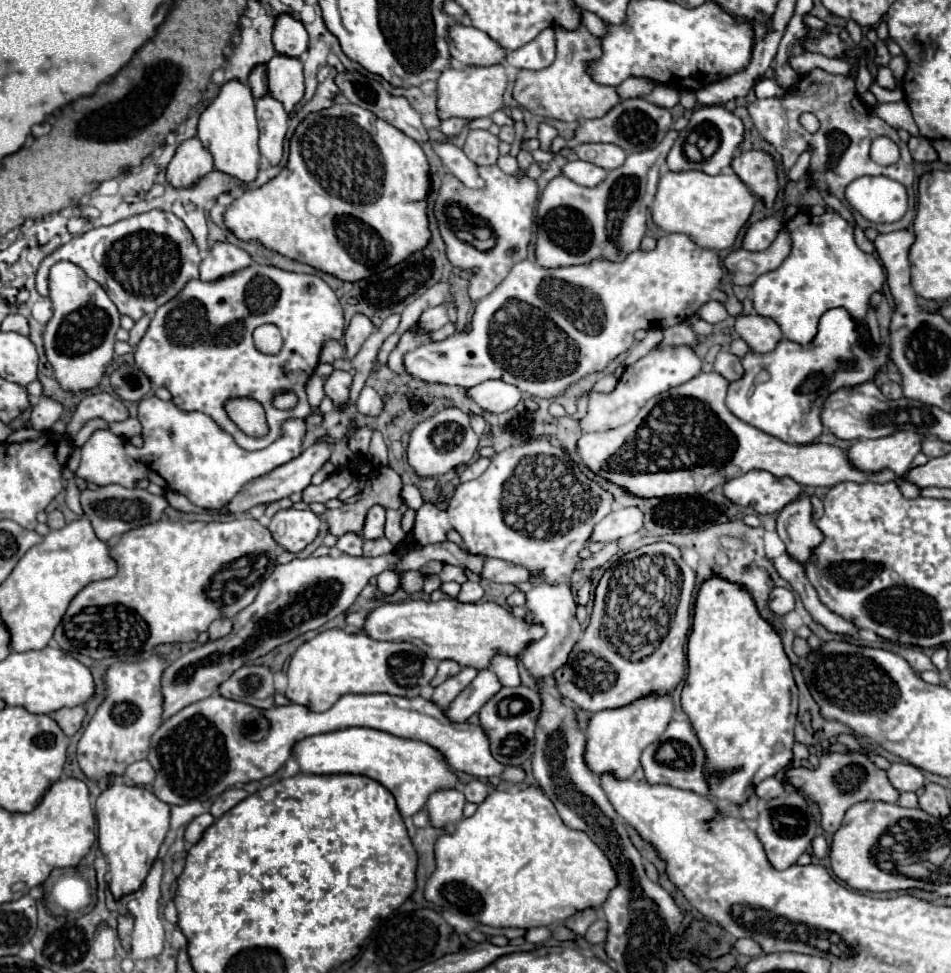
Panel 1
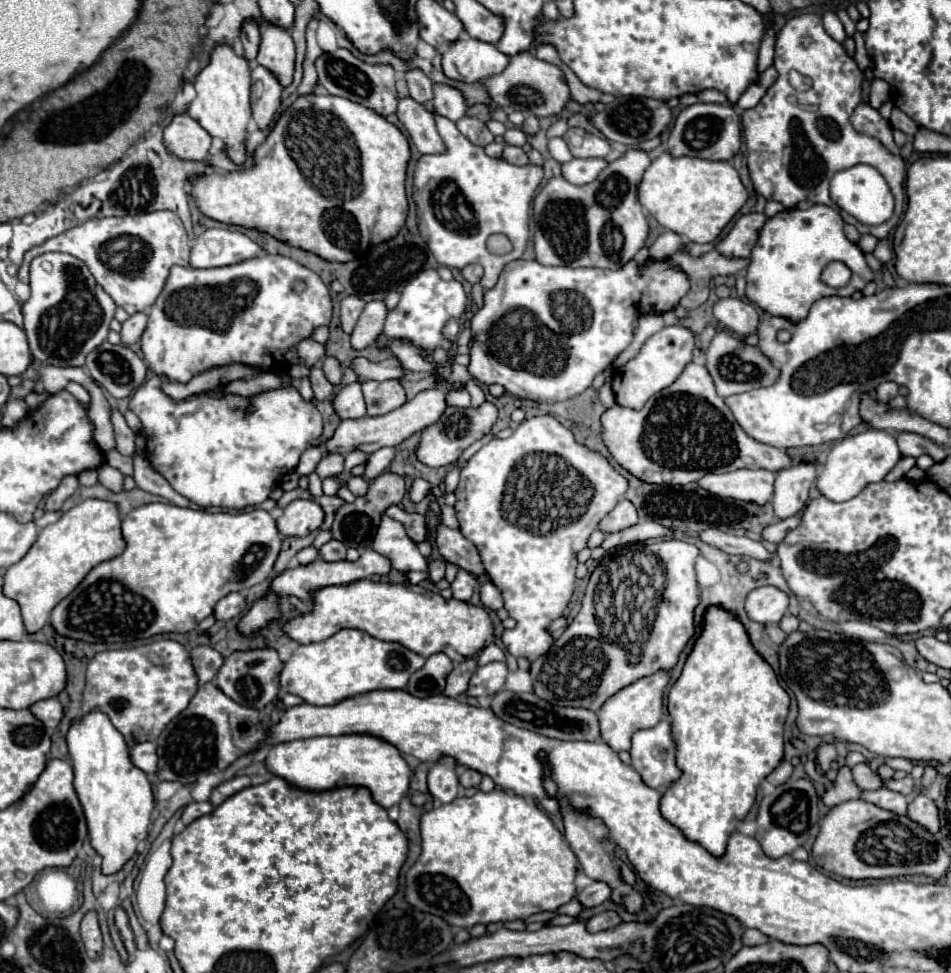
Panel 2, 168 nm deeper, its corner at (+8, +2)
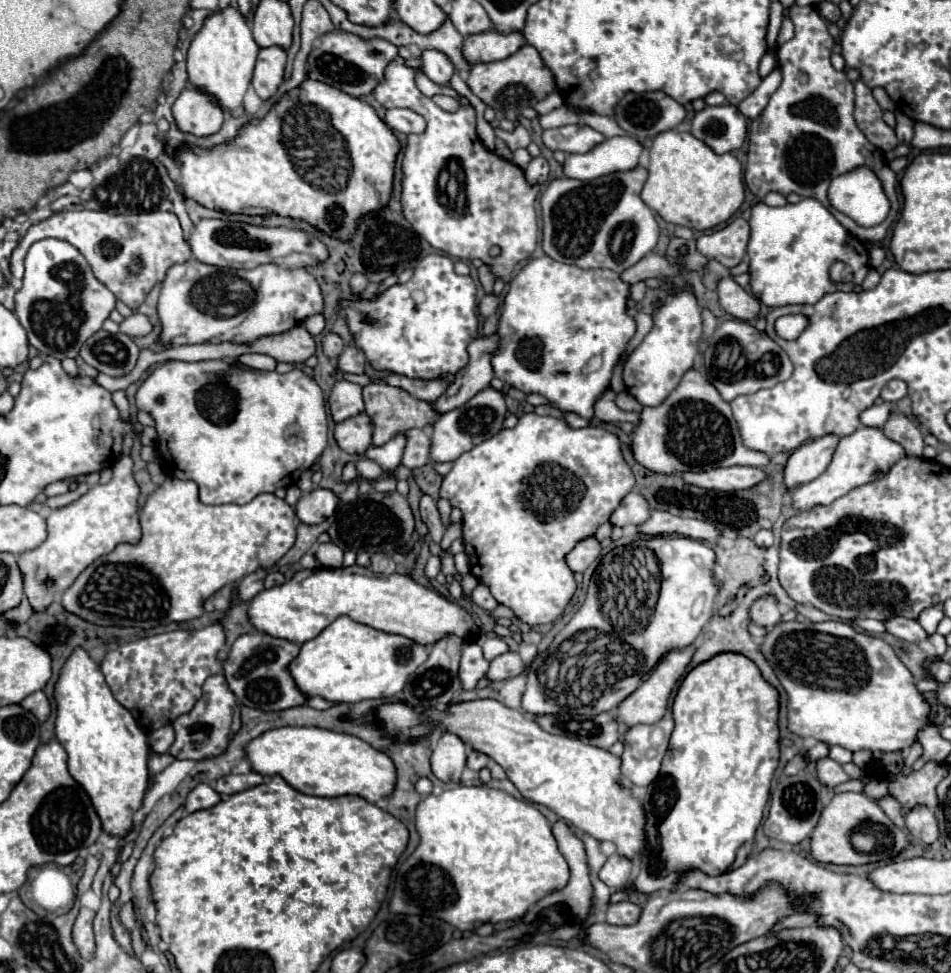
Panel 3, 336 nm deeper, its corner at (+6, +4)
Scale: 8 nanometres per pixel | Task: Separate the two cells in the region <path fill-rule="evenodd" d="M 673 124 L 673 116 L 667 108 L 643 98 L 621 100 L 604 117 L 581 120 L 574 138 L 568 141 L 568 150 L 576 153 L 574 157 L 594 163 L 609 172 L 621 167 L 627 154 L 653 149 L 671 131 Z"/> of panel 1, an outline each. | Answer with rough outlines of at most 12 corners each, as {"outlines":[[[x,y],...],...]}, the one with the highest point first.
{"outlines":[[[621,100],[604,117],[581,120],[568,150],[612,143],[627,154],[661,143],[667,108]],[[612,143],[576,145],[574,157],[612,171],[627,153]]]}

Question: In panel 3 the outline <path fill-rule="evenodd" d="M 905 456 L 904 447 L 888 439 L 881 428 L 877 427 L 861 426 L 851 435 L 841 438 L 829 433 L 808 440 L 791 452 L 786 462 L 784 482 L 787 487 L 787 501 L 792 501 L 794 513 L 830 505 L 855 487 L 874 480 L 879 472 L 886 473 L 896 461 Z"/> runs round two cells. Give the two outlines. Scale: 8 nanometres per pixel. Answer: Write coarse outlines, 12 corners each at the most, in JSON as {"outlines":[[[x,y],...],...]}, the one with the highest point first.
{"outlines":[[[881,428],[842,436],[816,479],[787,490],[794,513],[830,505],[905,457]],[[829,433],[791,452],[787,490],[819,477],[832,462],[840,436]]]}

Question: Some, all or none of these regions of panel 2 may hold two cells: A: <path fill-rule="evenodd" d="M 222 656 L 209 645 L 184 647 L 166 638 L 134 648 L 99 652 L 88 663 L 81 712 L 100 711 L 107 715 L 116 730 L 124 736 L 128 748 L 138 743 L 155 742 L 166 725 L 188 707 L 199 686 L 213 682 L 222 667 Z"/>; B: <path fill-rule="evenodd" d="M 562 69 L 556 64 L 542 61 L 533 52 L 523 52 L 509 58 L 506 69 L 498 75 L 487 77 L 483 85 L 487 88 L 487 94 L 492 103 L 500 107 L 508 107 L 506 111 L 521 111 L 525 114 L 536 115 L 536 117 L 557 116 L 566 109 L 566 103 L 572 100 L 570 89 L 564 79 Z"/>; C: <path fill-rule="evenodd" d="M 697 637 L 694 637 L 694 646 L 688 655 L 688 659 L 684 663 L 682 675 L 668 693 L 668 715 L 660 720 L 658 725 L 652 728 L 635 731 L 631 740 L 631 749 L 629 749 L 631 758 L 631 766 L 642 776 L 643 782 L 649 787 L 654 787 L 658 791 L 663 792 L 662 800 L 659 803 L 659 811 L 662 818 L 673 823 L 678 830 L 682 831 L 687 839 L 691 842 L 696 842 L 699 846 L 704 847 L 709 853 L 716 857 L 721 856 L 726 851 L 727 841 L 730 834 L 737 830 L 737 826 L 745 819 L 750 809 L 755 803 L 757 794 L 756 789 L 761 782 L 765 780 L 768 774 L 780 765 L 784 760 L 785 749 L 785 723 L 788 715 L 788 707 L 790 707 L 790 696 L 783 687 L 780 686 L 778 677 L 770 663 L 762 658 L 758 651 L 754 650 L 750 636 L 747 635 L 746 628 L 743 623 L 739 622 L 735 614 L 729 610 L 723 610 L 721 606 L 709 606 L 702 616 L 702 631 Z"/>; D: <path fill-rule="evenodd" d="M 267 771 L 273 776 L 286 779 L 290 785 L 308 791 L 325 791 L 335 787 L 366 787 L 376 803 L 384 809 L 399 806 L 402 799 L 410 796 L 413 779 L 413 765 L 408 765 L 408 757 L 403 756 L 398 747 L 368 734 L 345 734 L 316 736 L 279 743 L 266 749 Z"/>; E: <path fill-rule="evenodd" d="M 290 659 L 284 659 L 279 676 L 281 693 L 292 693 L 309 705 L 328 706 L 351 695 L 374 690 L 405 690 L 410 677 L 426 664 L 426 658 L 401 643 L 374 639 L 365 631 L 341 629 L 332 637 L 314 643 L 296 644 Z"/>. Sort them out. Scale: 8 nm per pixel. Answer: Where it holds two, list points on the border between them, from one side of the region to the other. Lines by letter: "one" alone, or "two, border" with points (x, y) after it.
A: two, border (190, 647), (188, 650), (189, 659), (199, 685)
B: one
C: two, border (667, 715), (676, 745), (675, 763), (681, 774), (663, 792)
D: one
E: one

